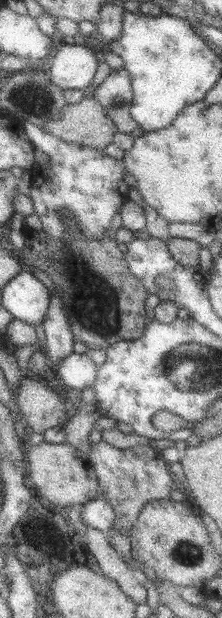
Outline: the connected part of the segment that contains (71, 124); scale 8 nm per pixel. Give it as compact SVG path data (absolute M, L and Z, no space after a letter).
M85 98L78 104L67 104L60 119L43 127L47 133L83 145L105 149L119 132L107 114L107 109L95 98Z

